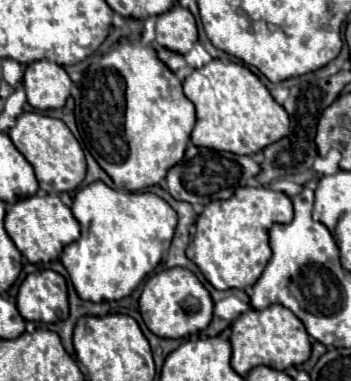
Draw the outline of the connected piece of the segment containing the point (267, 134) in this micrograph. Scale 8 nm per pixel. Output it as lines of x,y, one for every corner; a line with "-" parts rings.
212,59
184,79
184,95
196,107
192,143
214,151
254,155
288,133
288,113
278,105
264,83
246,67
232,61

